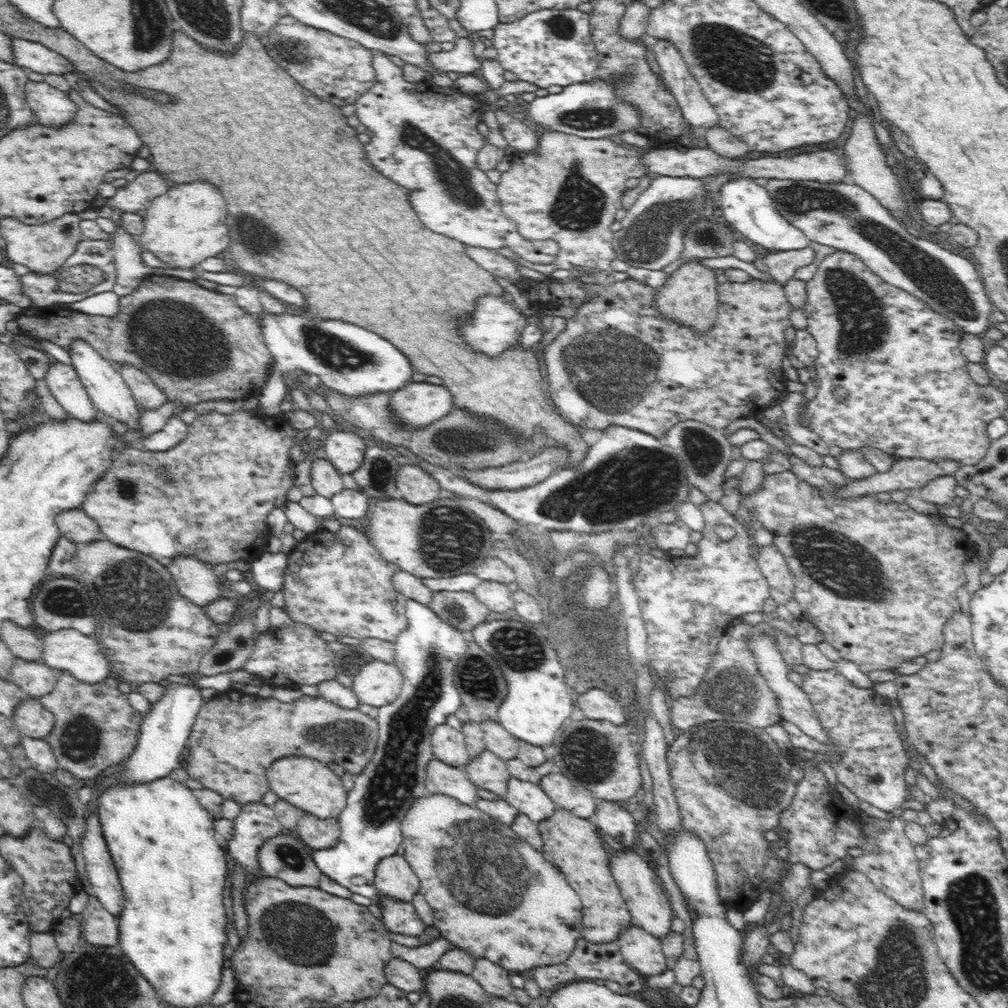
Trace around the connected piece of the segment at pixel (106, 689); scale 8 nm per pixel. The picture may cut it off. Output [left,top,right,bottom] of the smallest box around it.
[39,671,144,784]

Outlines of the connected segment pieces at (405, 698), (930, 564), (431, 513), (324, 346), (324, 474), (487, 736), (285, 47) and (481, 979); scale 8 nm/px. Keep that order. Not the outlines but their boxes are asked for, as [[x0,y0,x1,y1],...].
[[311,599,468,901],[740,470,974,673],[362,498,491,579],[236,283,413,416],[310,459,345,499],[479,721,518,761],[263,13,376,107],[471,959,512,1000]]

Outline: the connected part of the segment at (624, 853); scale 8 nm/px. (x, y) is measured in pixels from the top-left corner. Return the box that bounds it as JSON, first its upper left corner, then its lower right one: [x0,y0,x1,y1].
[609,847,675,939]

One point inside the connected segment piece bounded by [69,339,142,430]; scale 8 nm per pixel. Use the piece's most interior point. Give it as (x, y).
(101, 378)

